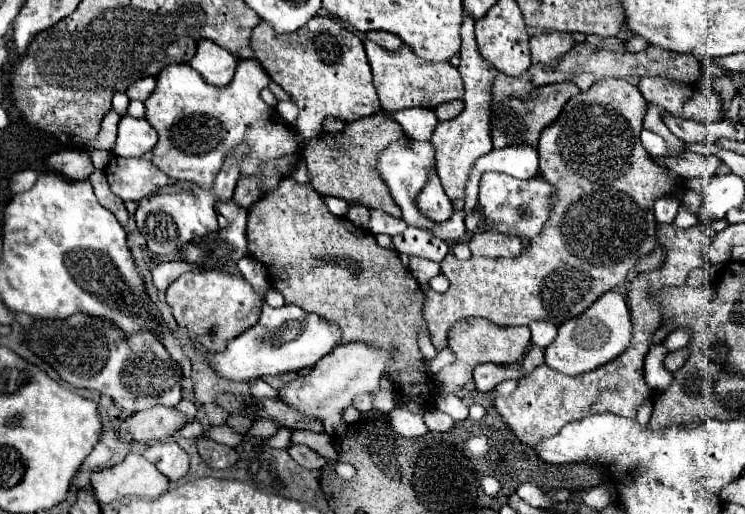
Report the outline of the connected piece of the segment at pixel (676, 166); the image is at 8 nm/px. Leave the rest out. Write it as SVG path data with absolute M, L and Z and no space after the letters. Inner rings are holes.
M686 150L682 156L670 156L670 158L656 158L660 166L666 166L674 174L682 178L694 178L694 176L714 176L716 170L724 164L718 156L706 156L698 152Z

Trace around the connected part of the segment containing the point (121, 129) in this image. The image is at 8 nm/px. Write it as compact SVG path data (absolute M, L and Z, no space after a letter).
M126 114L118 124L118 138L112 152L120 158L140 158L150 152L156 142L158 134L146 120Z

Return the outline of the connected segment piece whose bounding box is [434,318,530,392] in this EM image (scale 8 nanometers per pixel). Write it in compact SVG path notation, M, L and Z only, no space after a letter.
M484 318L460 320L448 332L448 346L454 350L456 362L452 366L442 368L434 376L434 382L442 392L452 392L456 386L464 386L466 382L472 380L472 372L478 364L488 364L488 362L498 364L498 366L516 364L526 354L528 344L530 344L528 326L524 326L524 328L500 328L500 326L496 326Z

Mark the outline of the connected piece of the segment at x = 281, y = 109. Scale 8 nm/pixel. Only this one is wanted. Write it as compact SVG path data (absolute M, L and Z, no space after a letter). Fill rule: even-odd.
M278 102L276 112L280 114L280 118L282 118L286 124L292 124L292 122L296 120L296 116L298 116L296 104L292 104L292 102Z

